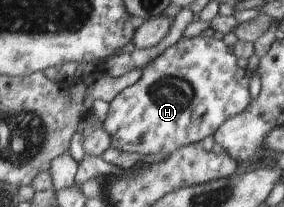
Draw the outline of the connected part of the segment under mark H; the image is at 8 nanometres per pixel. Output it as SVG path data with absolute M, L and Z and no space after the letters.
M201 35L194 38L182 37L178 42L169 46L153 61L150 61L144 66L142 76L138 82L135 82L131 87L126 87L120 94L116 95L116 98L113 98L109 102L109 110L106 119L102 123L102 128L110 135L111 146L118 148L118 150L150 156L150 154L160 154L160 152L172 153L176 149L186 145L200 144L206 136L214 136L216 130L218 130L226 120L240 114L240 112L251 103L250 92L248 91L250 79L247 77L247 72L236 64L237 59L234 53L228 52L228 48L223 40L219 40L213 36Z

